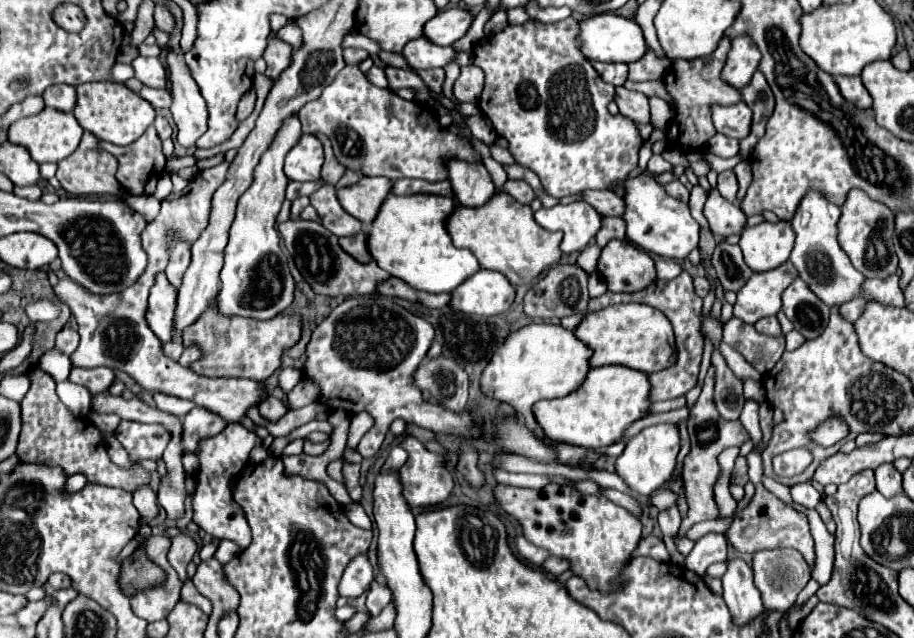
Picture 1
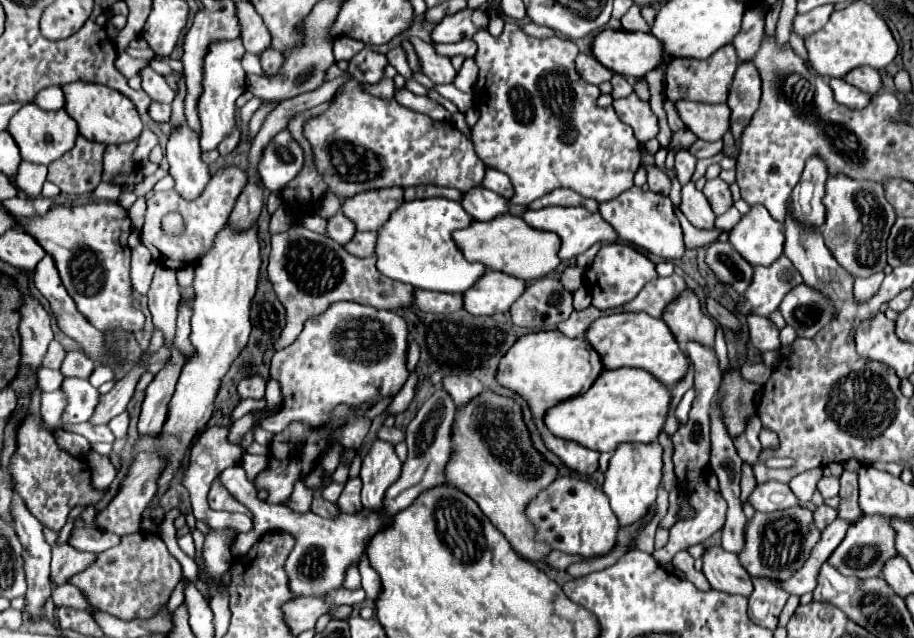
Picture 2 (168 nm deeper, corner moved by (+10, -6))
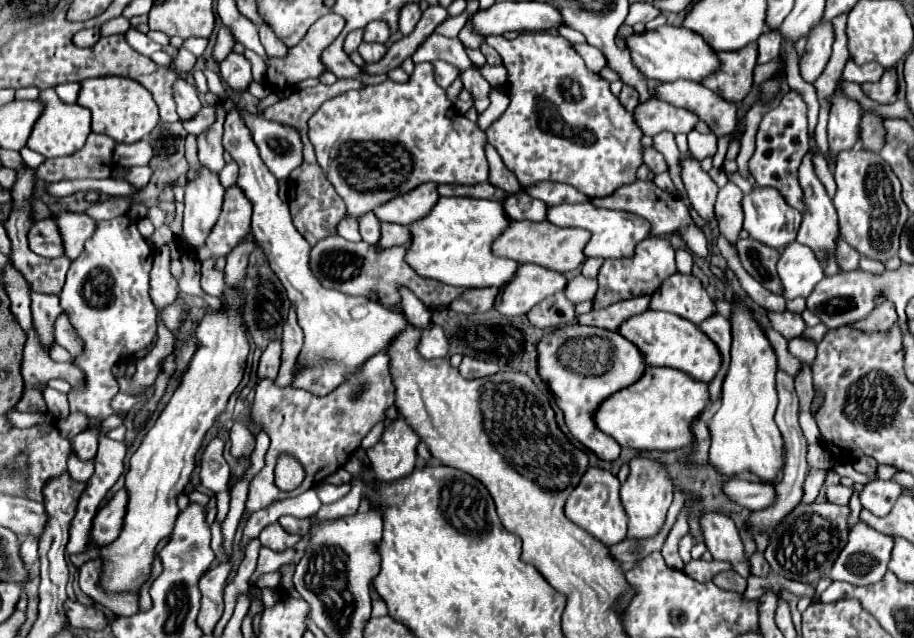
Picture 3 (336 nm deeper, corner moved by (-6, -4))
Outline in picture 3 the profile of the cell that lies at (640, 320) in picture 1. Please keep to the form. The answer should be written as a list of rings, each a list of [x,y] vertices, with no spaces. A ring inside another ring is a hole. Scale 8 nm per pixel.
[[[646,310],[622,322],[618,332],[640,350],[648,366],[676,368],[696,378],[698,382],[710,382],[720,370],[720,354],[716,344],[712,344],[712,340],[708,340],[708,336],[698,326],[676,314]]]

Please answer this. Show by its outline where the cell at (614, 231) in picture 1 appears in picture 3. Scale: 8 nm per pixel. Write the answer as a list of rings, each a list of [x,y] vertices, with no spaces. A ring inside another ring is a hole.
[[[588,258],[588,260],[584,262],[584,266],[582,266],[582,274],[588,276],[588,278],[596,278],[602,262],[604,262],[604,258]]]

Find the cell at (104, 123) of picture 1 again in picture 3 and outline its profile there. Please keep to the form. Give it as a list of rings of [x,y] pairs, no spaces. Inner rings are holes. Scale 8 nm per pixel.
[[[102,76],[88,78],[80,82],[78,104],[92,112],[92,132],[106,134],[116,142],[132,144],[142,140],[158,124],[158,106],[152,100],[152,94],[138,82],[120,76]]]

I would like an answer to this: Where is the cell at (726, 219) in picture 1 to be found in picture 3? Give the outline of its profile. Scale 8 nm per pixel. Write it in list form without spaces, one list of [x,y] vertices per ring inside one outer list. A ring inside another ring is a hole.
[[[684,158],[682,160],[682,180],[686,194],[692,202],[692,208],[704,218],[704,220],[714,220],[714,204],[716,204],[716,194],[718,186],[714,180],[700,168],[700,162],[696,158]]]

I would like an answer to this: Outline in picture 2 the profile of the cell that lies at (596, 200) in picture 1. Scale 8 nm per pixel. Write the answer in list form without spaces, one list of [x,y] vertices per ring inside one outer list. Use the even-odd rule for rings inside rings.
[[[556,188],[556,190],[548,192],[546,196],[528,204],[530,210],[538,210],[538,208],[544,208],[544,206],[584,206],[588,212],[598,212],[598,202],[588,200],[584,196],[578,196],[576,192],[566,190],[566,188]]]

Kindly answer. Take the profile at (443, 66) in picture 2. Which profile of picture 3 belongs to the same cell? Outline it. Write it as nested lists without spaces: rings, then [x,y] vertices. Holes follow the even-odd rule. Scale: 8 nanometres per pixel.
[[[474,66],[462,70],[462,72],[460,72],[460,80],[462,80],[464,88],[476,98],[476,100],[474,100],[474,106],[476,106],[478,113],[484,112],[488,108],[488,104],[490,104],[490,102],[488,102],[490,84],[484,80],[484,76],[482,76]]]

